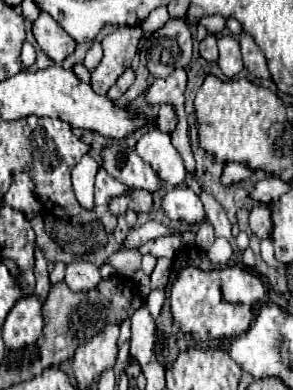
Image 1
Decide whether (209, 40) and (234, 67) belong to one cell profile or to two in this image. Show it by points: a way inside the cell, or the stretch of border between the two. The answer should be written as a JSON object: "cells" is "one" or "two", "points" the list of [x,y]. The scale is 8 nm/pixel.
{"cells":"two","points":[[217,40],[217,48],[219,49],[219,59],[217,60],[217,62]]}

